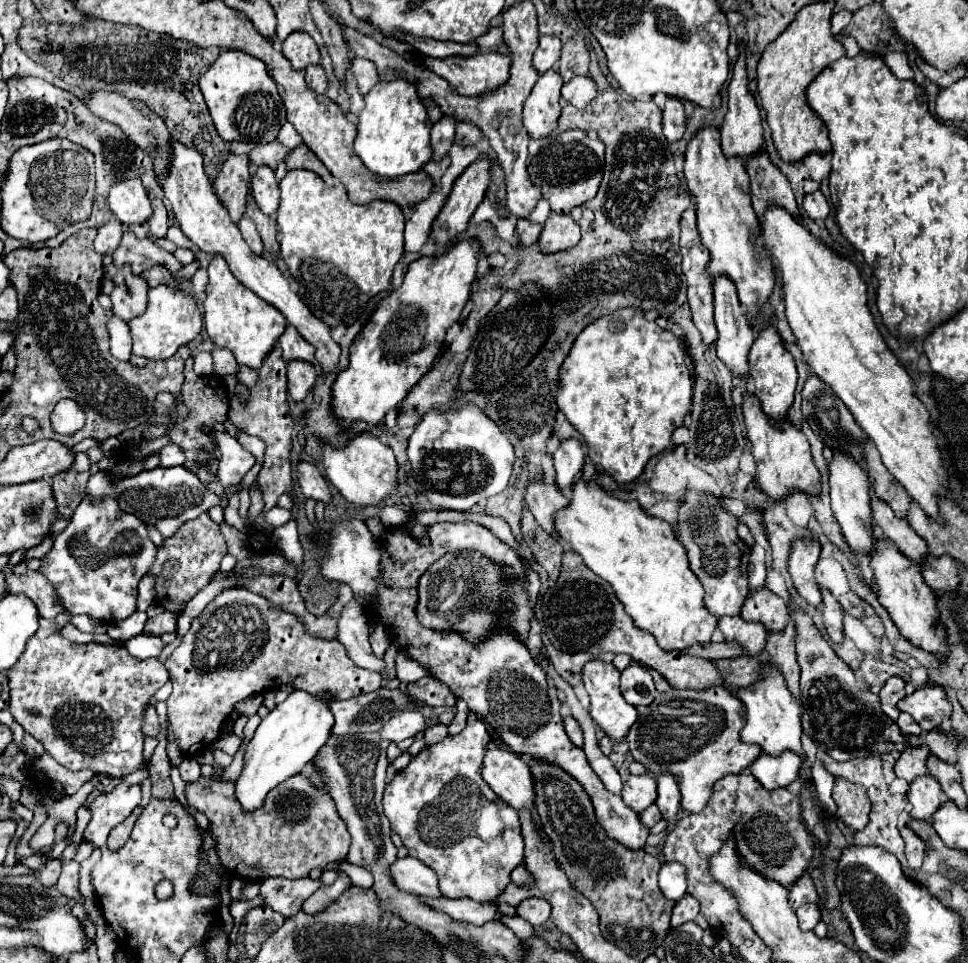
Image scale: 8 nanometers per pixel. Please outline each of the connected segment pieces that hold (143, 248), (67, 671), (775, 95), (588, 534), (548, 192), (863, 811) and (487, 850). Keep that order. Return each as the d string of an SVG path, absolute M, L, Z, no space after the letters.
M124 231L122 241L118 245L118 251L112 257L114 257L116 265L130 263L132 271L136 275L140 275L144 269L148 269L152 265L164 265L168 271L178 271L182 267L174 259L174 255L170 255L168 251L160 249L158 245L154 245L148 237L146 239L138 239L132 231Z
M40 621L40 629L26 645L24 655L16 667L8 671L10 685L10 713L36 737L46 753L70 771L90 769L94 773L108 773L110 777L124 777L134 771L150 771L150 763L142 757L140 717L150 697L168 681L168 671L158 659L136 659L124 647L108 643L72 643L60 637L60 627L54 621Z
M812 3L796 15L794 23L776 41L764 49L758 63L758 93L766 111L766 121L772 129L774 145L784 163L800 163L810 153L828 155L828 129L806 103L806 87L828 65L846 55L844 47L830 31L830 15L834 3Z
M580 477L572 485L570 503L554 513L554 527L558 537L566 541L570 549L576 551L598 577L612 585L626 613L638 627L648 629L658 639L660 647L680 651L694 644L710 641L710 635L716 629L716 617L710 615L704 607L702 585L690 571L684 545L676 539L672 527L666 521L646 515L638 501L620 501L616 497L610 497L596 481L584 481Z
M564 131L550 137L538 155L528 163L528 175L532 183L542 189L544 199L558 215L568 215L574 207L596 197L604 169L604 143L590 139L584 131Z
M838 779L832 789L832 799L838 805L836 817L842 819L848 827L860 831L868 825L870 803L864 795L864 787L856 787L852 783L844 783L842 779Z
M468 715L468 725L458 735L448 735L436 745L424 747L406 769L398 771L384 789L384 813L390 819L390 827L400 835L408 847L408 855L420 859L438 873L440 891L448 899L468 897L474 901L492 901L510 883L512 869L524 859L524 839L520 833L518 815L496 799L496 793L482 779L482 759L492 741L486 723L476 715Z

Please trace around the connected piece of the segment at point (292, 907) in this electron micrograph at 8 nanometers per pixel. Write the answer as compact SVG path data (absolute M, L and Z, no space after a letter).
M268 877L260 883L260 897L264 897L264 905L282 913L284 917L292 917L300 911L302 903L320 887L318 881L310 877L290 881L284 877Z

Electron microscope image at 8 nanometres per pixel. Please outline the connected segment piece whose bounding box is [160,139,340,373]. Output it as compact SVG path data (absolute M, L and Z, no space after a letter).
M170 141L170 165L166 175L160 177L160 185L168 201L172 203L172 211L176 219L180 221L182 233L204 253L220 253L226 263L230 265L230 271L236 275L240 283L244 283L248 289L252 289L258 297L274 305L284 317L286 323L296 327L296 331L316 349L316 365L322 369L322 373L332 373L338 367L340 359L340 345L330 337L330 327L316 319L308 307L300 301L296 293L292 293L288 279L284 273L276 267L276 263L270 263L268 259L256 259L252 251L248 251L248 245L244 243L236 223L228 217L226 207L220 203L220 199L214 193L214 187L204 171L202 155L196 149L184 147L178 141Z

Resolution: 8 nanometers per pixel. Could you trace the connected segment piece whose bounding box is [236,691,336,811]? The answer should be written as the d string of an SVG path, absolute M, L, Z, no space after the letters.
M292 691L288 699L276 705L258 725L252 741L248 743L244 769L236 781L236 797L246 811L262 807L264 797L278 783L290 775L302 773L302 769L316 757L316 751L332 737L334 715L330 711L334 695L324 691L322 695L310 695L308 691Z

